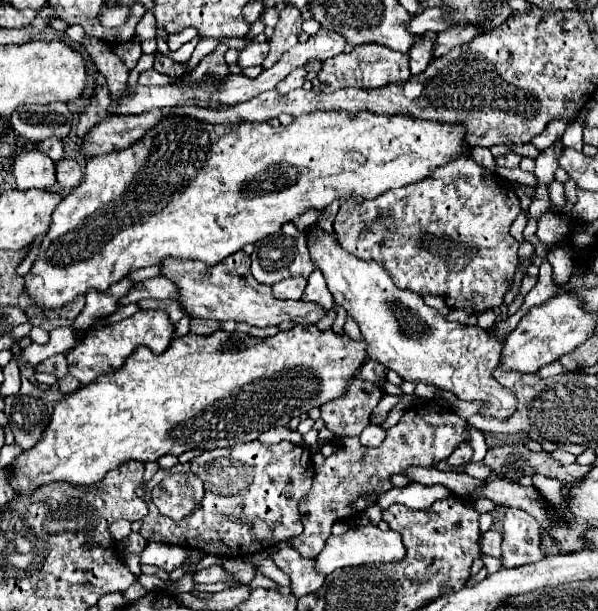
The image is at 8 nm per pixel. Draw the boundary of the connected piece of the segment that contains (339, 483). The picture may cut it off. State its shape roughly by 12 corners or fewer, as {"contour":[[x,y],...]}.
{"contour":[[435,402],[409,408],[377,448],[343,436],[299,500],[319,556],[337,520],[469,440],[467,422]]}

